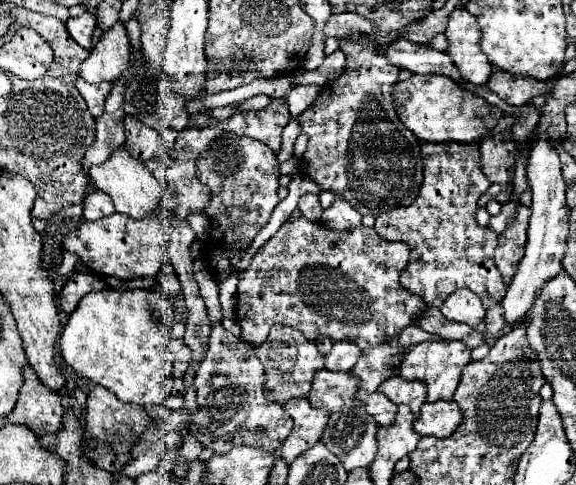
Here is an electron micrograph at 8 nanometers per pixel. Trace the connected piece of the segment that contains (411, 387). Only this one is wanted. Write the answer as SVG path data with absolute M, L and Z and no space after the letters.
M389 377L379 385L379 391L395 405L409 405L413 415L419 417L419 409L425 403L427 389L421 381L403 381L401 377Z

